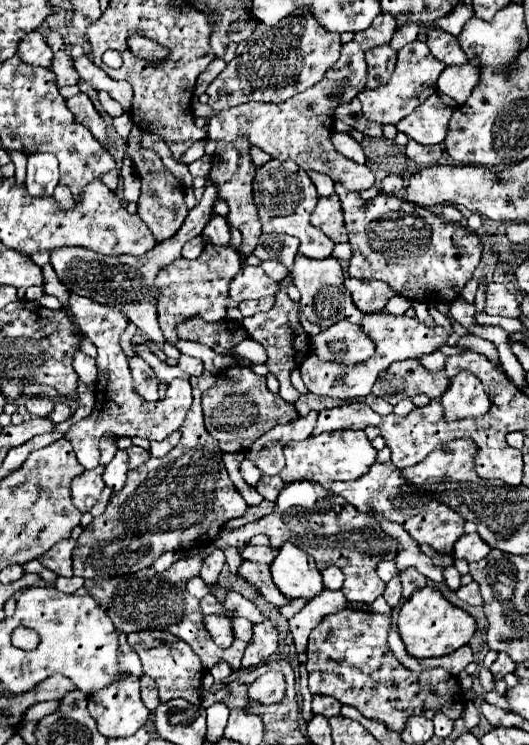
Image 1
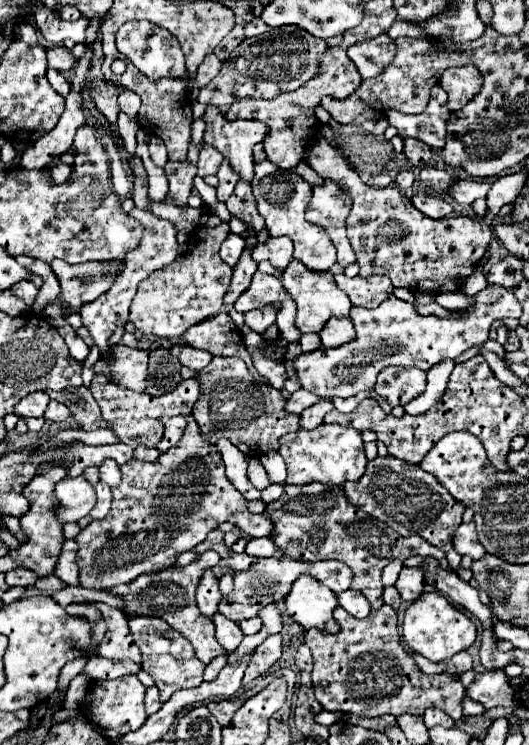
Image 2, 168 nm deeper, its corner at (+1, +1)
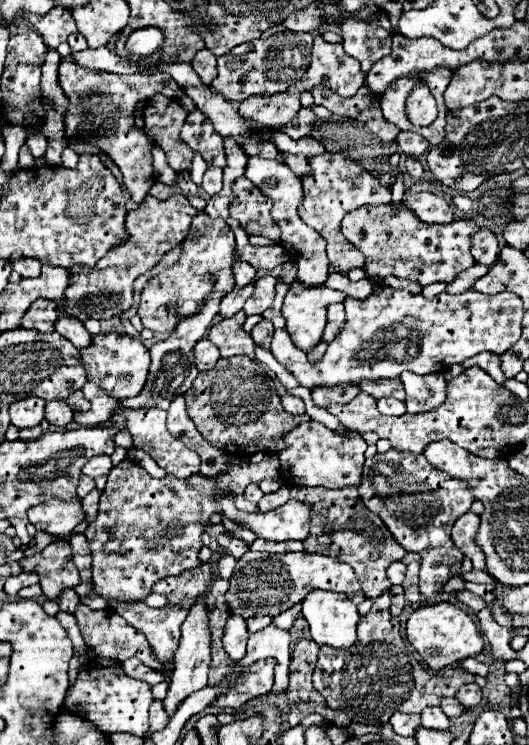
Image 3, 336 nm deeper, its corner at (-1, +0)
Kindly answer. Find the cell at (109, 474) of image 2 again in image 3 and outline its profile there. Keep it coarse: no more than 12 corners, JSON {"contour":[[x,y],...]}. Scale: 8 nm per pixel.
{"contour":[[108,455],[90,459],[82,473],[88,477],[108,475],[112,459]]}

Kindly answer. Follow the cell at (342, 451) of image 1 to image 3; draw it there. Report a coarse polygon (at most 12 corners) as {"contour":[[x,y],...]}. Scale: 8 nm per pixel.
{"contour":[[308,421],[284,435],[282,481],[362,481],[366,441]]}

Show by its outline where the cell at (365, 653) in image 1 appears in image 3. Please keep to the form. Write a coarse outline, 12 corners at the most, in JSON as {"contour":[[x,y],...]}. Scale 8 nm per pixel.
{"contour":[[374,599],[350,649],[320,645],[314,689],[358,723],[454,697]]}

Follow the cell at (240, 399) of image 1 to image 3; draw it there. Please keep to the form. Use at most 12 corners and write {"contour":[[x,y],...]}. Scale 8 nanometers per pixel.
{"contour":[[242,355],[184,397],[210,445],[278,455],[310,419],[286,413],[264,363]]}

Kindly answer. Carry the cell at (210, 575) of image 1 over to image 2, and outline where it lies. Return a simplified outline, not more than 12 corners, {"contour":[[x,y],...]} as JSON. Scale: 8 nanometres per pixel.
{"contour":[[206,570],[196,602],[206,618],[214,618],[220,604],[218,580]]}

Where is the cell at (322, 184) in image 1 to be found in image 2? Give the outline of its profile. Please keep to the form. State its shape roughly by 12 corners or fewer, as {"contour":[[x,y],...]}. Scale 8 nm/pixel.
{"contour":[[306,162],[294,168],[310,186],[324,182]]}

